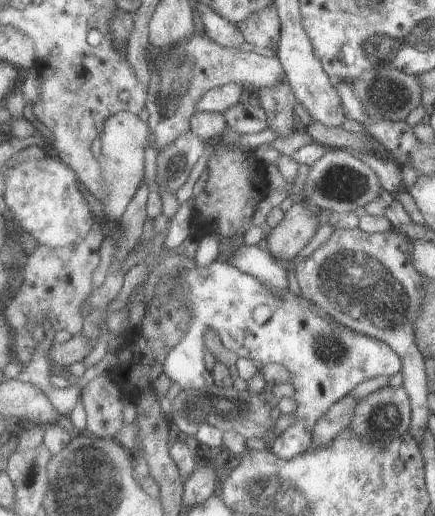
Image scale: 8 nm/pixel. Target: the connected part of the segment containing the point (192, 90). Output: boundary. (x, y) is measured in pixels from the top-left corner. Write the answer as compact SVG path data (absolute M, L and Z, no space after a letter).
M200 23L189 38L175 46L154 49L151 54L155 72L161 77L159 94L150 97L146 104L149 111L147 123L154 132L158 154L161 149L171 144L180 134L190 128L190 118L195 111L195 105L199 99L212 88L230 83L241 82L244 86L251 88L255 94L260 89L279 84L286 78L278 56L269 58L257 54L256 51L243 51L238 48L229 48L220 45L206 34L203 25Z

